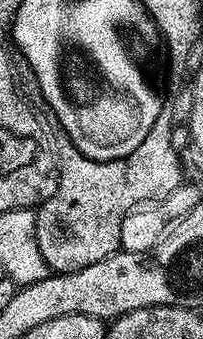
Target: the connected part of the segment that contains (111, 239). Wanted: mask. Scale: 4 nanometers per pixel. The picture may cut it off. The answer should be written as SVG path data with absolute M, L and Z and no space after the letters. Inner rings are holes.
M22 61L17 64L16 82L23 99L26 100L26 104L33 107L35 115L38 116L46 136L46 142L49 143L50 150L54 152L58 160L56 193L52 193L52 197L45 199L36 211L36 241L39 242L40 253L43 254L44 261L47 262L49 270L54 273L79 271L88 265L96 265L96 261L104 261L104 257L113 255L115 251L119 250L121 222L124 221L124 217L130 211L153 200L161 199L184 183L182 163L178 160L177 153L170 148L172 119L168 116L169 114L161 114L158 121L162 125L162 131L150 131L148 133L150 139L145 138L140 147L126 159L97 163L76 151L73 144L70 143L69 137L59 130L55 120L47 114L48 108L45 97L41 95L36 73L32 71L26 62Z

